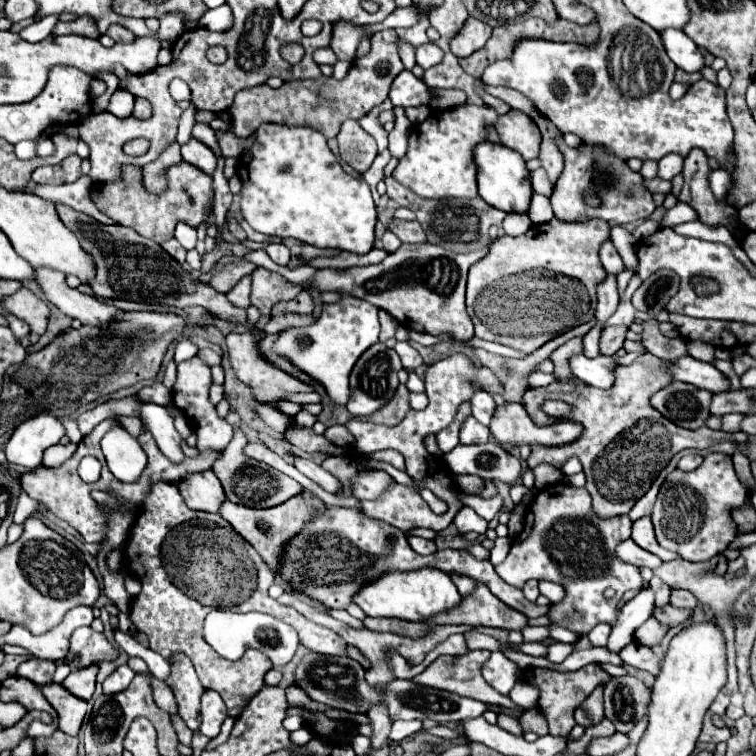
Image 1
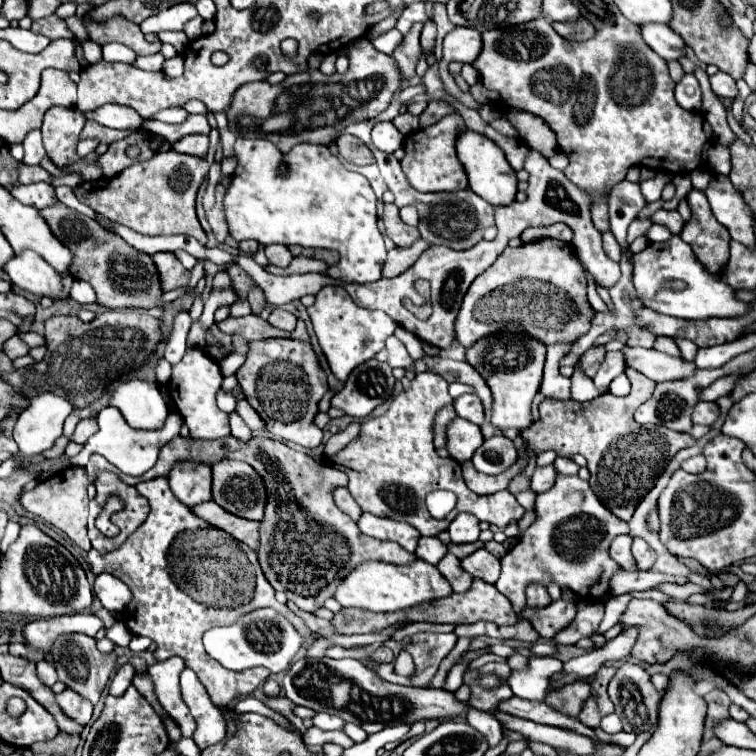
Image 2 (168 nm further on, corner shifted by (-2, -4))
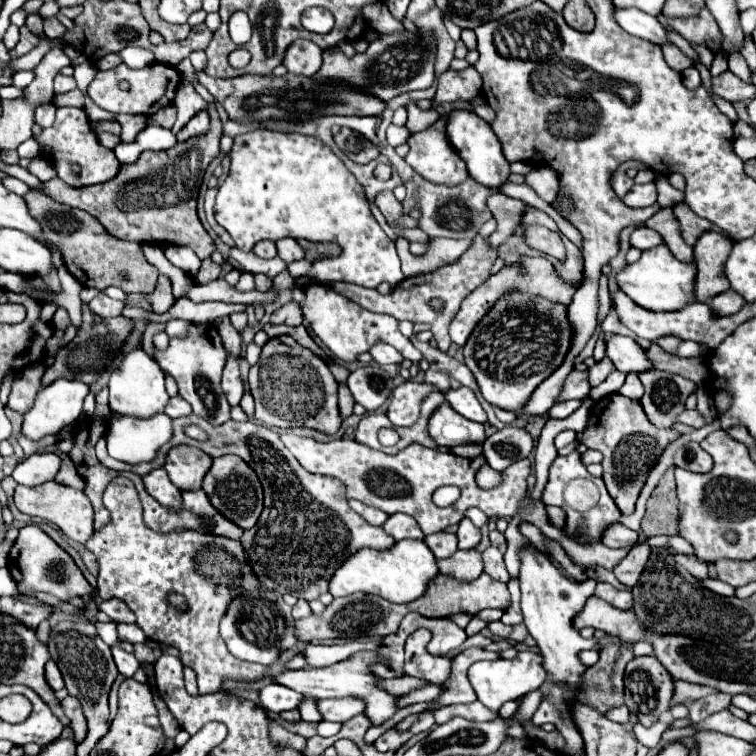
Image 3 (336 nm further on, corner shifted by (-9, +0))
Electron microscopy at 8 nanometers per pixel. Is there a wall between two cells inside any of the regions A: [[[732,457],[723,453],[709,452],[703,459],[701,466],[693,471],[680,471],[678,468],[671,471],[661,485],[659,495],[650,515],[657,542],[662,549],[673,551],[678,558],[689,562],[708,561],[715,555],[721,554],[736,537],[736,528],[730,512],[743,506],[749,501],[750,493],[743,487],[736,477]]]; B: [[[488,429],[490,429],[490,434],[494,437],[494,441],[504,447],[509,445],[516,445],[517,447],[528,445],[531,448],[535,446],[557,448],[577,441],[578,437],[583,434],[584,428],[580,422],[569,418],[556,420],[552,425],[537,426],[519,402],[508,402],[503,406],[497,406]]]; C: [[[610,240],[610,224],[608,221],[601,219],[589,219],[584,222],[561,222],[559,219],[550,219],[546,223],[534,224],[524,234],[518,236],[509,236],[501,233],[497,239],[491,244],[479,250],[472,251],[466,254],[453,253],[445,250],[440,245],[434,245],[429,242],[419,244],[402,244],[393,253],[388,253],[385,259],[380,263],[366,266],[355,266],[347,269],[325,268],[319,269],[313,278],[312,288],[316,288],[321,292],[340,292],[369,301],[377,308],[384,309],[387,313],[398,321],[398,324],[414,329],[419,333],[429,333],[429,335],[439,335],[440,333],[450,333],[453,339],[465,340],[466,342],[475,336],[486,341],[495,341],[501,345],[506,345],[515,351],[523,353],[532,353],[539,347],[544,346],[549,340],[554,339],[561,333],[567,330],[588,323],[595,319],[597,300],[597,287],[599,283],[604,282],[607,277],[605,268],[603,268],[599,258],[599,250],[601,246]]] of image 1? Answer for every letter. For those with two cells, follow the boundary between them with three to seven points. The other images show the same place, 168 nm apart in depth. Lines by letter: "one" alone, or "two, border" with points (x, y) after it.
A: one
B: one
C: two, border (488, 246), (484, 256), (467, 271), (465, 282), (466, 313), (471, 320), (474, 335)

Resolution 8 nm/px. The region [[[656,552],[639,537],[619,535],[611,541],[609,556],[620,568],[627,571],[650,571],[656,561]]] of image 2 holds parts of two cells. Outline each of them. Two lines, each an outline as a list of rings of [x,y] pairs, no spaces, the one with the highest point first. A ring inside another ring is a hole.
[[[629,534],[619,535],[611,541],[609,547],[609,556],[620,568],[627,571],[636,571],[635,559],[631,551],[632,537]]]
[[[639,537],[632,538],[631,551],[635,559],[636,571],[650,571],[656,561],[656,552]]]

